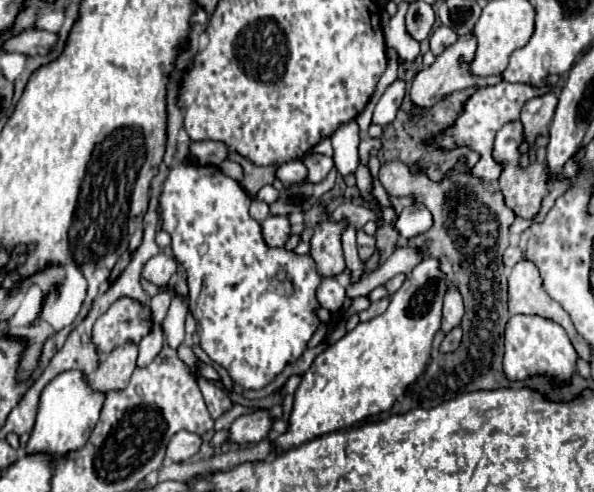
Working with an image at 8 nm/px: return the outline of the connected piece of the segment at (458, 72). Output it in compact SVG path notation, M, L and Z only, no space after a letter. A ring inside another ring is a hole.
M464 35L454 43L454 47L448 47L442 55L438 55L436 61L430 67L424 67L414 77L414 83L412 83L412 89L410 89L412 103L418 109L432 109L438 101L442 101L446 95L450 95L454 91L462 91L462 89L468 89L468 87L474 87L474 85L496 85L496 83L500 83L502 75L492 75L492 77L470 75L468 63L470 63L470 59L474 59L474 47L476 47L474 37Z

